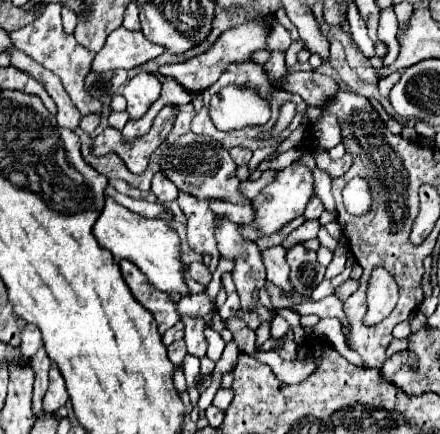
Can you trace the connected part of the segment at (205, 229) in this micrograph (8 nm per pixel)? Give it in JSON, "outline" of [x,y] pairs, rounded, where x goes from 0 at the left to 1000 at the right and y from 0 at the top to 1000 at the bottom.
{"outline":[[[407,442],[402,456],[416,493],[425,498],[425,530],[430,530],[430,567],[452,585],[475,585],[480,608],[475,627],[484,631],[498,608],[498,576],[489,548],[484,548],[484,521],[489,521],[489,493],[475,484],[470,461],[443,461],[443,452],[430,452],[425,442]]]}

